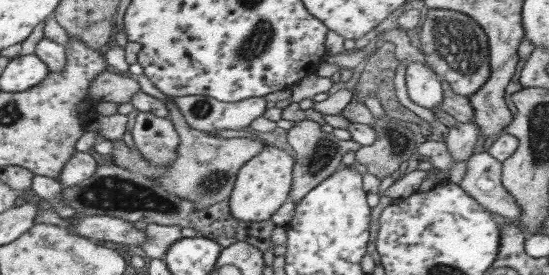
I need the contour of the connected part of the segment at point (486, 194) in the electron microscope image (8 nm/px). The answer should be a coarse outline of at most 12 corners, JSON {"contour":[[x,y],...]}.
{"contour":[[472,154],[457,185],[490,213],[518,221],[502,162]]}

